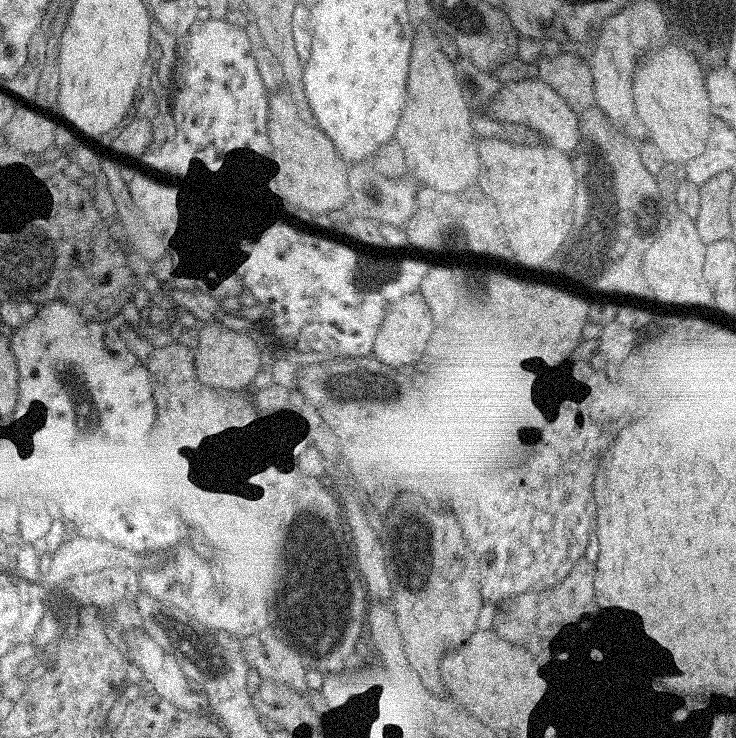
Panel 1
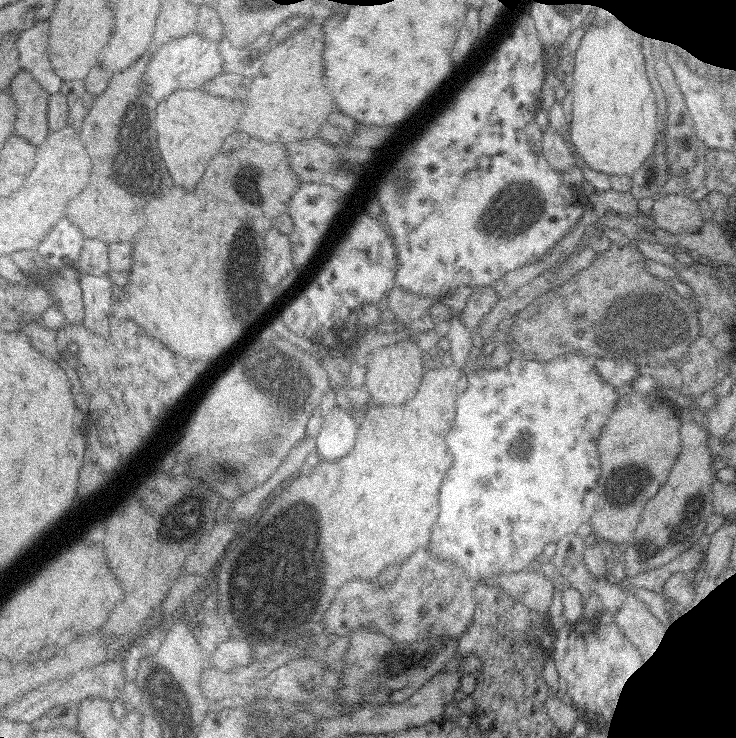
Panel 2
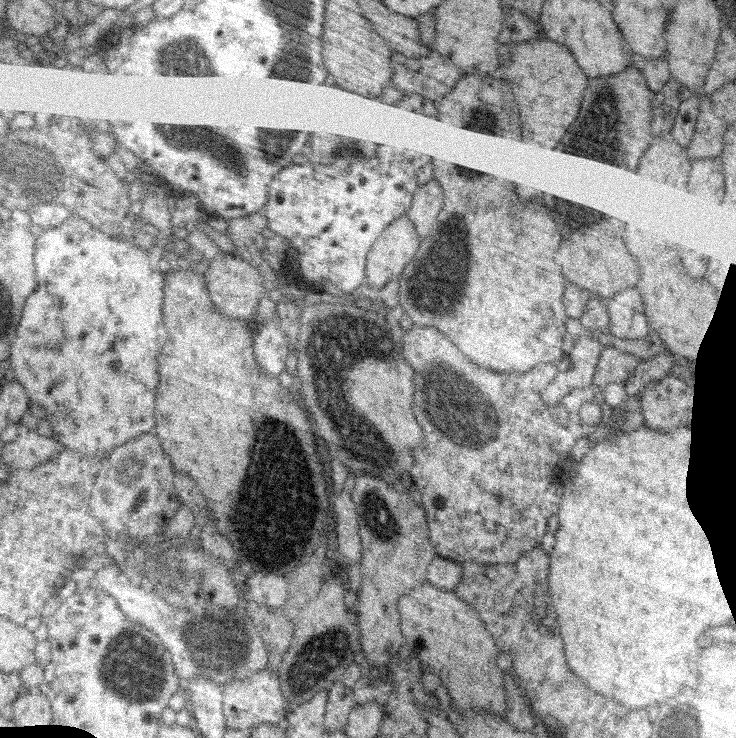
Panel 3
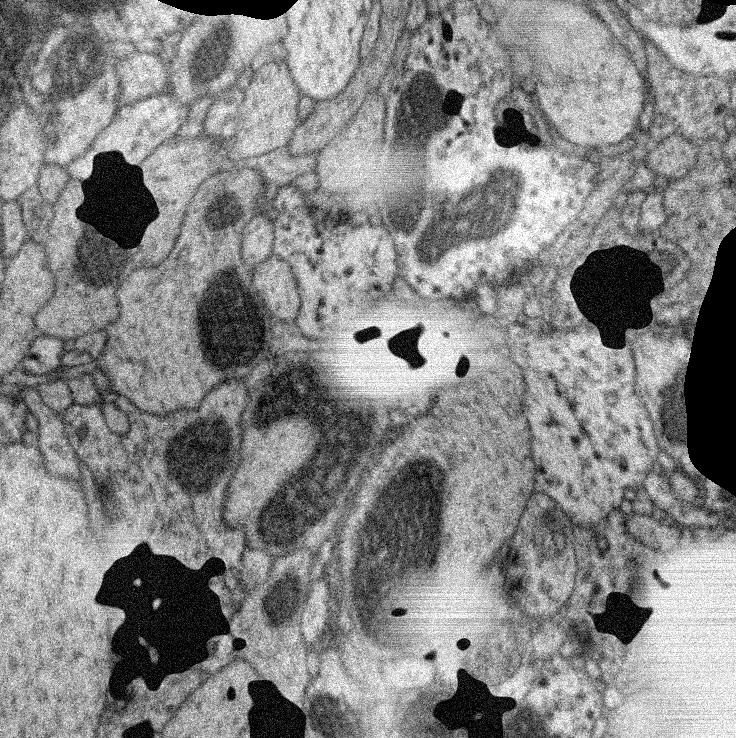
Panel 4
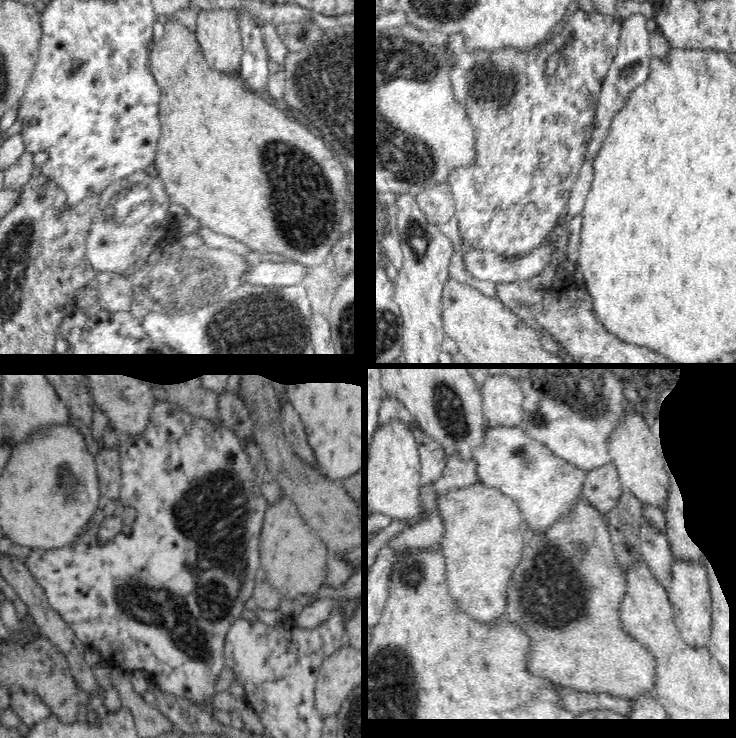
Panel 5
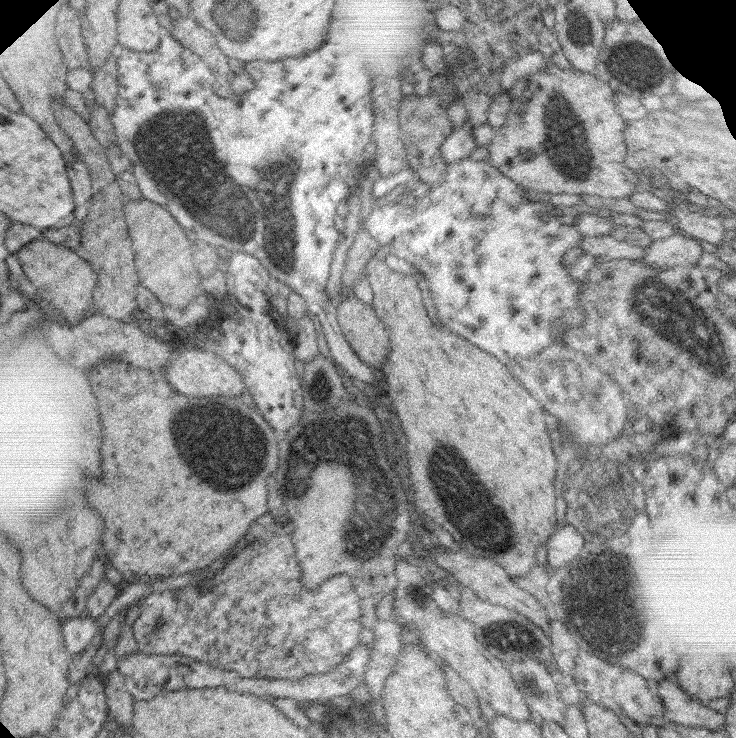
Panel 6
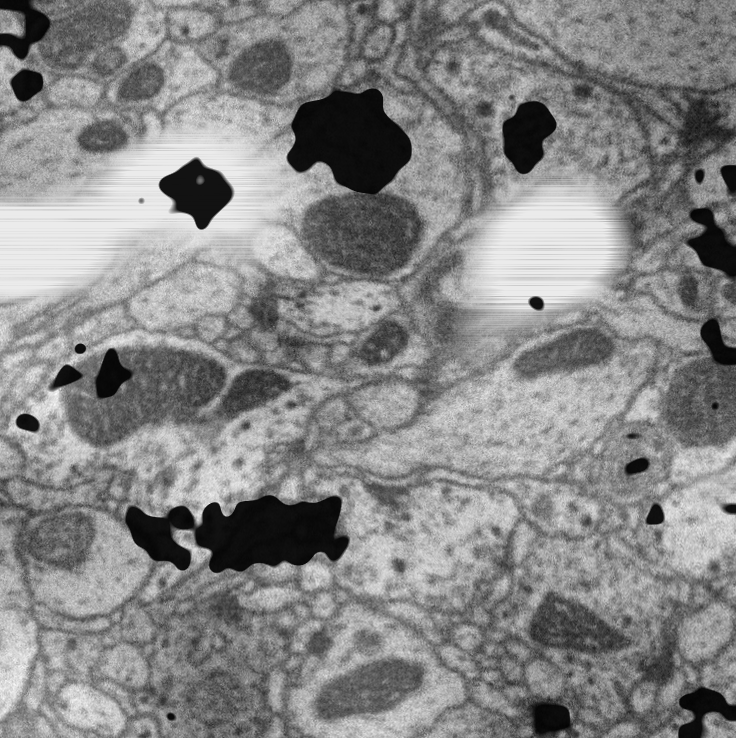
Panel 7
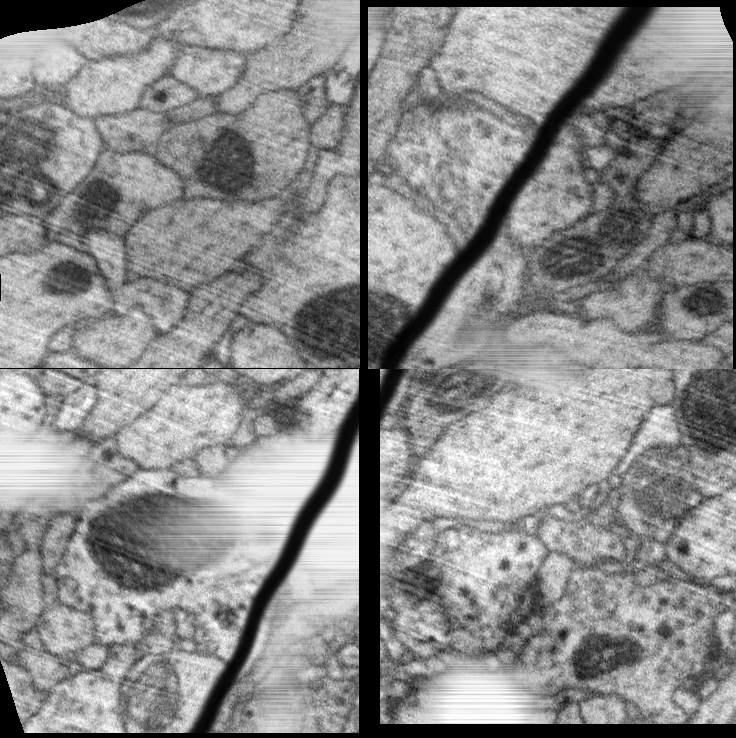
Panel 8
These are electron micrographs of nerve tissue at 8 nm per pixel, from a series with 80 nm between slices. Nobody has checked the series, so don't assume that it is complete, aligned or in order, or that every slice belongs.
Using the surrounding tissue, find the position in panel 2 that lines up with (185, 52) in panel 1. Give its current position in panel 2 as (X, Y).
(536, 55)

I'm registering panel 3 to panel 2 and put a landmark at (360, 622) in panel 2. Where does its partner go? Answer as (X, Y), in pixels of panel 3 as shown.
(192, 519)

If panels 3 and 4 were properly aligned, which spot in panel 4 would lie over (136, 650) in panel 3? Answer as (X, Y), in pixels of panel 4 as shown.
(514, 731)

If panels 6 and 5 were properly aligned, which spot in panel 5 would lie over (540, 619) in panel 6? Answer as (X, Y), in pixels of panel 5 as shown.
(327, 311)

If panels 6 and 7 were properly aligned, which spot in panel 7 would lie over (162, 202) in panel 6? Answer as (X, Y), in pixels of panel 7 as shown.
(141, 337)

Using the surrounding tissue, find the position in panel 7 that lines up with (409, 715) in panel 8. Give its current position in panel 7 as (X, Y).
(343, 651)

